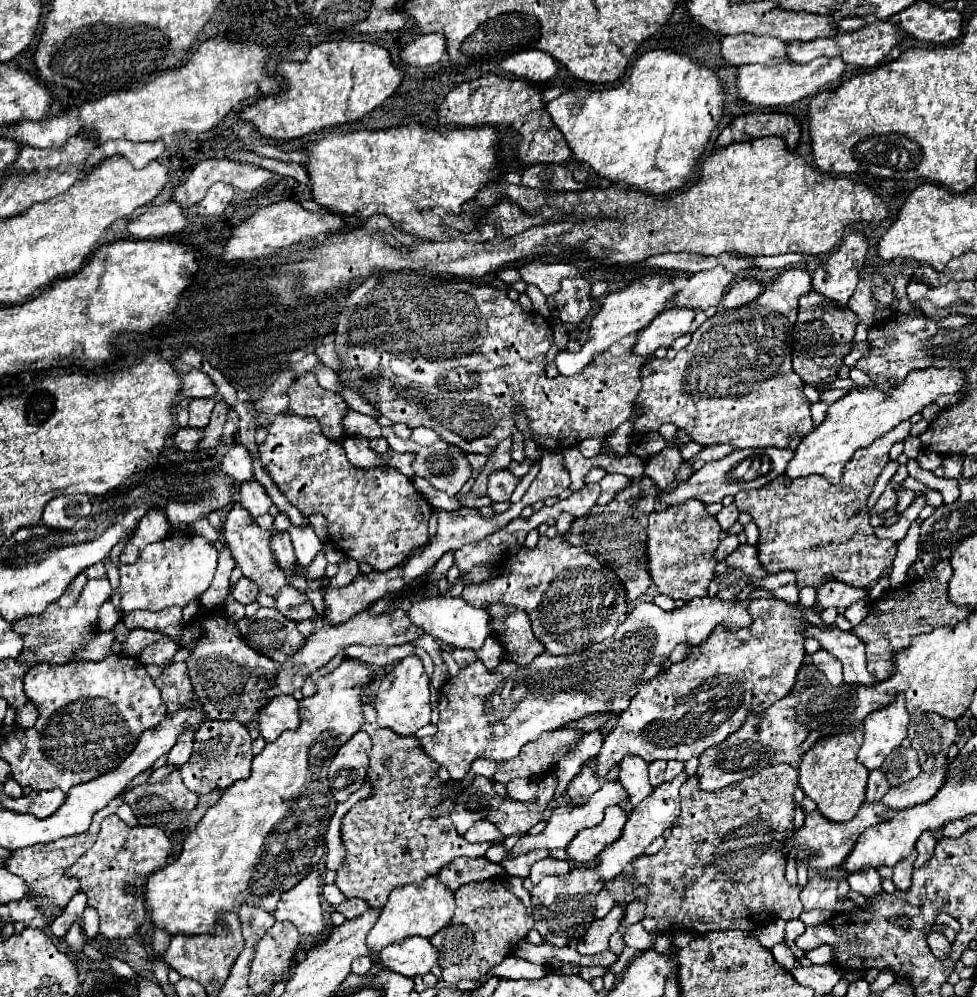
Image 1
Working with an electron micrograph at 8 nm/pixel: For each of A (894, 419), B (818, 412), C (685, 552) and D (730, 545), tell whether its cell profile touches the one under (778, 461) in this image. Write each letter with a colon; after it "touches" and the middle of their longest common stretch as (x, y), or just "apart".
A: touches (790, 461)
B: apart
C: touches (683, 502)
D: apart

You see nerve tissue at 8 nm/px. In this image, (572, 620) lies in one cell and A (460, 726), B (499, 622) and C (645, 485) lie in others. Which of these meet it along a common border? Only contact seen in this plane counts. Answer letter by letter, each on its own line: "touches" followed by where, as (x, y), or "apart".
A: touches (594, 643)
B: touches (528, 618)
C: touches (602, 564)

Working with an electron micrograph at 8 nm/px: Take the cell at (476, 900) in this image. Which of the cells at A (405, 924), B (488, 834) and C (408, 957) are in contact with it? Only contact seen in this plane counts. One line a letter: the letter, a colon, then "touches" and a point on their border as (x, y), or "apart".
A: touches (450, 919)
B: apart
C: touches (436, 950)

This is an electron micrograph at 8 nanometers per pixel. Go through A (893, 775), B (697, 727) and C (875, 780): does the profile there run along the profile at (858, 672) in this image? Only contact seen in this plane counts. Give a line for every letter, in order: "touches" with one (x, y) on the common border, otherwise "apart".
A: apart
B: touches (799, 627)
C: apart

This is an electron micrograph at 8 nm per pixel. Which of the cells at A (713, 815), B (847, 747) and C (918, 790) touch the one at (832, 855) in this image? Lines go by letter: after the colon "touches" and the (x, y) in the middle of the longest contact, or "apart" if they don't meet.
A: touches (787, 838)
B: touches (840, 822)
C: touches (886, 806)

